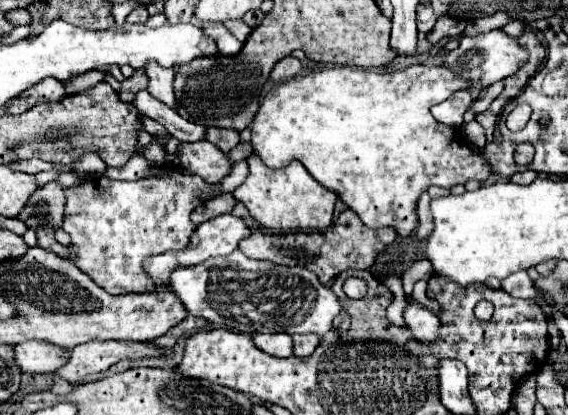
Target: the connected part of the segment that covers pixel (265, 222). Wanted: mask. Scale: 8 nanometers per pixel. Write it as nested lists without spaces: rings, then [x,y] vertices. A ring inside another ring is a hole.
[[[251,154],[247,158],[249,176],[245,182],[233,192],[237,200],[245,204],[251,218],[255,218],[263,228],[271,232],[323,232],[333,220],[333,208],[337,202],[337,194],[333,190],[323,188],[303,166],[293,160],[283,168],[267,168],[259,156]]]

